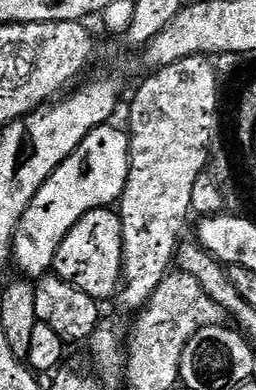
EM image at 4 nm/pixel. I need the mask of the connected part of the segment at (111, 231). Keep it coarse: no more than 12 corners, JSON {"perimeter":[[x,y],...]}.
{"perimeter":[[85,214],[62,238],[55,275],[97,302],[124,264],[119,215]]}

